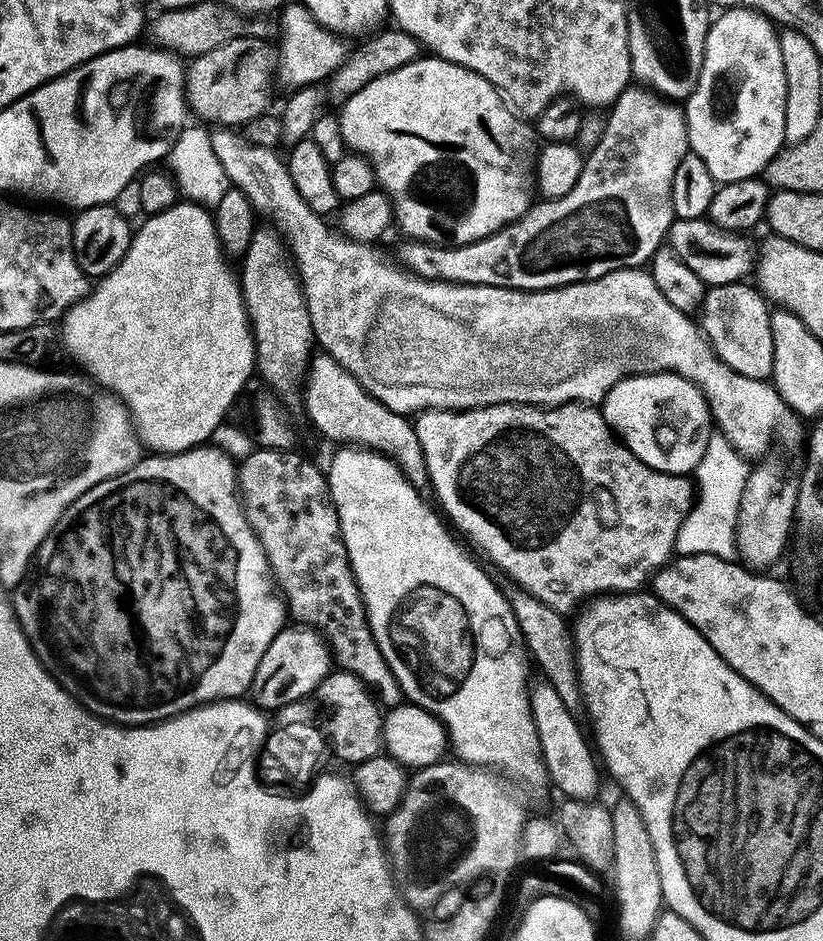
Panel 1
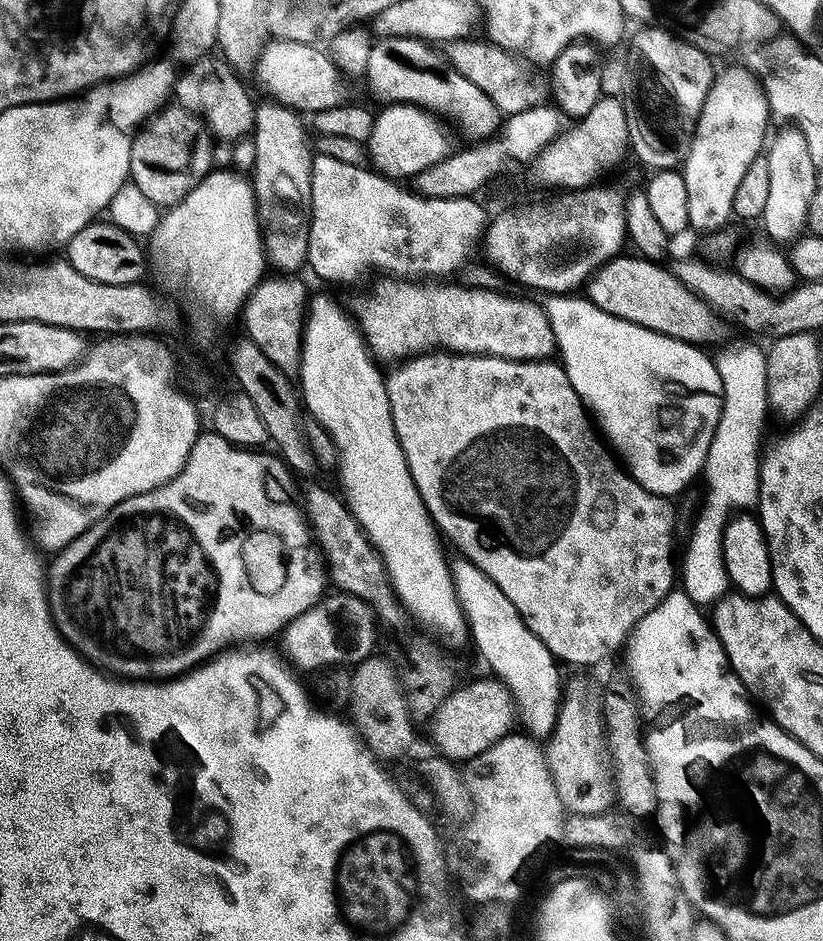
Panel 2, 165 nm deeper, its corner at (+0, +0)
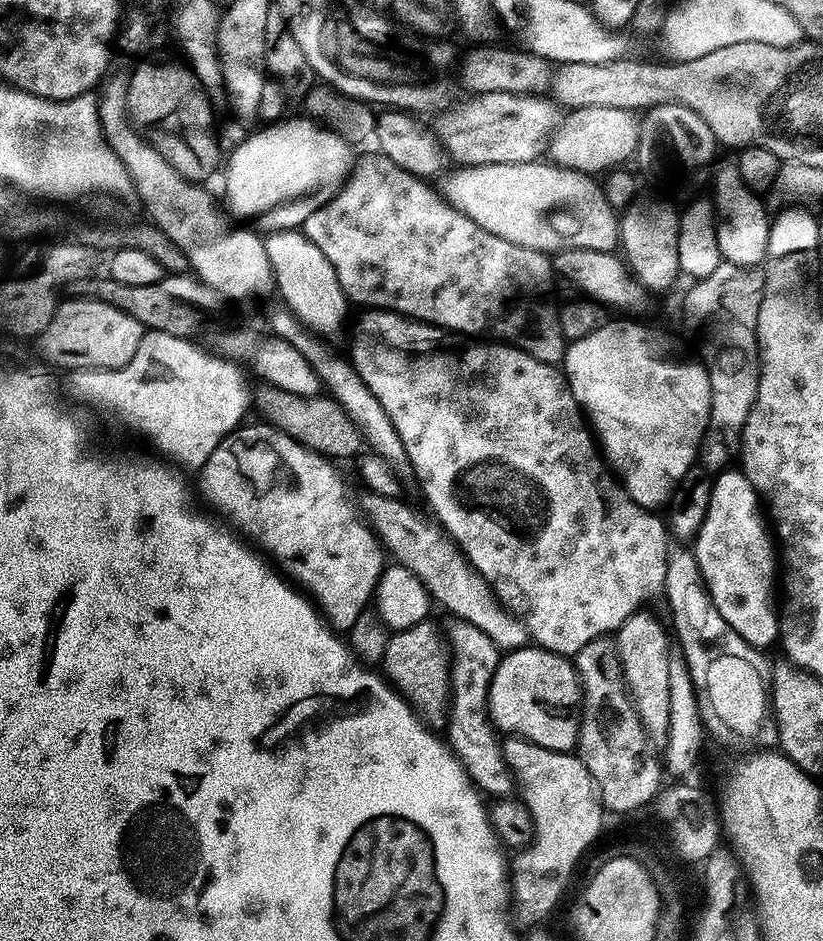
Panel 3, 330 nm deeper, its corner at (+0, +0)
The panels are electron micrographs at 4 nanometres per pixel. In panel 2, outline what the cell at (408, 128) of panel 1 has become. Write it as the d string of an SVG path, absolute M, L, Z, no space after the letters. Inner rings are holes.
M380 38L373 43L370 50L370 62L366 81L380 102L397 104L414 104L417 108L426 108L441 117L450 116L454 123L465 132L472 142L483 142L497 135L502 124L502 113L490 98L474 82L462 78L462 74L451 67L435 68L428 64L432 52L423 40L407 38Z

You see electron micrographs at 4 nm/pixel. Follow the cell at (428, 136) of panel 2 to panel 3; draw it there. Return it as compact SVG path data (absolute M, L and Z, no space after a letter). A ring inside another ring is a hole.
M491 92L490 94L476 94L465 104L457 103L456 112L444 110L435 117L435 139L441 149L457 165L469 164L531 164L541 159L542 153L547 149L552 133L562 123L562 112L551 99L541 98L539 95L515 96L509 92Z

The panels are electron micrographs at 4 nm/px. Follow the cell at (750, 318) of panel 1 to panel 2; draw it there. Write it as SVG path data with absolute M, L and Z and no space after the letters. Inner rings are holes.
M636 254L628 255L617 256L592 275L586 285L586 296L594 306L606 310L606 314L614 318L634 322L687 344L709 346L723 338L724 320L721 313L691 292L671 270L663 268L663 263L645 260Z

